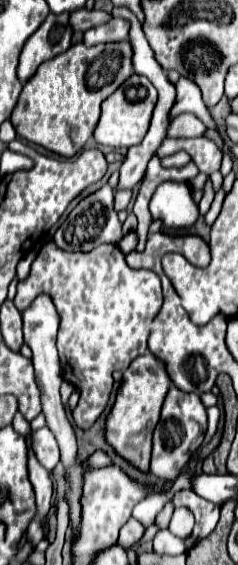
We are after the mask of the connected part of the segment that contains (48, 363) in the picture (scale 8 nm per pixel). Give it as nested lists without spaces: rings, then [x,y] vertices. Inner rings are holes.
[[[37,296],[37,300],[25,310],[23,314],[23,334],[25,334],[25,344],[33,350],[33,366],[35,366],[35,376],[41,388],[41,400],[43,400],[43,414],[47,416],[47,428],[55,434],[59,448],[61,448],[61,462],[65,464],[67,470],[67,480],[71,484],[67,502],[71,508],[71,524],[69,528],[77,526],[79,514],[81,514],[81,506],[79,506],[79,494],[81,494],[81,480],[83,480],[83,466],[77,464],[75,466],[75,456],[77,456],[77,448],[75,448],[75,434],[73,434],[73,426],[65,416],[65,408],[61,404],[59,398],[59,386],[61,386],[61,366],[59,366],[59,354],[57,354],[57,346],[55,346],[55,338],[57,338],[57,330],[59,330],[59,314],[51,302],[49,296]]]

